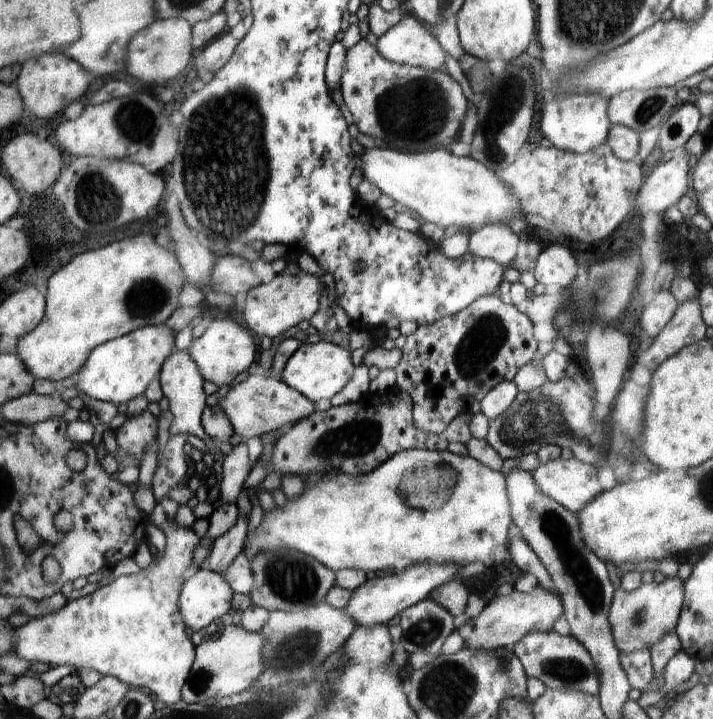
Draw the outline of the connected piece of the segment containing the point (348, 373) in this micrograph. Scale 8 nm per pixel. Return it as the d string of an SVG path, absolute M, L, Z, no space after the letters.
M322 340L314 344L300 345L288 358L280 378L313 403L322 399L330 400L352 378L354 368L352 368L352 362L350 362L350 351L349 348L341 348L332 344L332 342Z

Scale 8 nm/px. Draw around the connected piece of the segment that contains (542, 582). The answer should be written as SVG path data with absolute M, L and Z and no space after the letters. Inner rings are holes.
M512 538L512 542L507 545L509 550L509 559L518 566L522 572L534 574L538 580L538 585L542 586L544 590L550 592L557 592L554 582L544 564L539 560L531 550L531 546L524 541L524 538Z

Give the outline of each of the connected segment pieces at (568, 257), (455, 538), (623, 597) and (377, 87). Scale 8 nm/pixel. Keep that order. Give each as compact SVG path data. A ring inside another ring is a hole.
M554 244L538 256L531 271L537 283L546 287L568 289L577 276L577 264L566 246Z
M409 449L400 451L387 463L367 474L355 473L354 476L350 476L350 474L335 472L327 476L309 477L305 481L304 490L296 500L287 498L284 506L280 508L276 506L271 511L264 512L259 526L251 534L246 534L243 553L248 558L248 562L252 562L256 554L270 552L276 548L290 548L306 556L312 556L322 566L334 572L355 569L362 570L364 573L372 571L378 574L378 570L386 570L386 568L396 570L398 566L400 570L406 570L422 562L458 564L466 571L466 568L472 564L478 564L478 566L494 564L492 550L508 542L511 504L508 502L506 478L502 471L494 472L469 455L457 456L448 450ZM418 462L448 464L456 474L454 494L442 508L434 512L410 508L404 504L400 496L400 482L404 474L410 468L414 468Z
M678 576L666 579L660 584L642 584L633 592L626 592L624 588L615 591L608 614L608 621L612 626L614 642L619 652L634 652L634 650L650 649L660 638L668 632L676 631L679 624L680 612L683 611L684 582Z
M362 38L348 49L340 91L344 107L360 133L384 140L402 151L428 151L445 147L458 132L458 120L467 116L468 102L462 88L445 70L428 70L386 60L376 46Z

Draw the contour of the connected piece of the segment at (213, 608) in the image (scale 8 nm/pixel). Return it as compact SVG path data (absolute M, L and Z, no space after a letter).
M207 567L194 570L184 582L180 592L179 608L184 618L194 631L206 630L216 618L222 618L230 610L232 590L223 574Z

